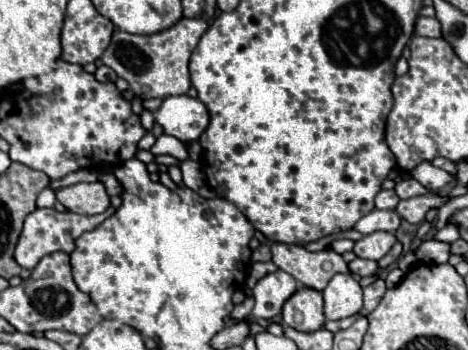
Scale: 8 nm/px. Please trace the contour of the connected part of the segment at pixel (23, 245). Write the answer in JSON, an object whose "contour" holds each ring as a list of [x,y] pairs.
{"contour":[[[109,207],[104,213],[84,216],[76,215],[76,213],[60,213],[56,209],[36,209],[34,213],[30,213],[24,221],[24,231],[18,239],[18,245],[16,245],[16,261],[18,265],[22,265],[24,269],[34,269],[36,263],[48,255],[48,253],[54,253],[54,251],[64,251],[64,253],[72,253],[74,251],[74,241],[76,237],[80,237],[84,231],[90,231],[94,227],[98,227],[104,219],[110,217],[116,212],[116,208]]]}

